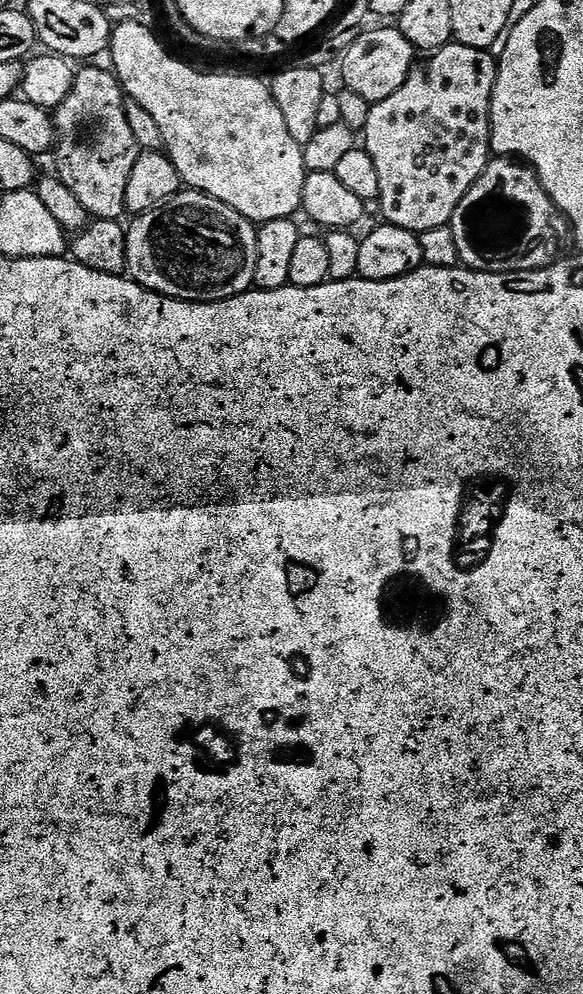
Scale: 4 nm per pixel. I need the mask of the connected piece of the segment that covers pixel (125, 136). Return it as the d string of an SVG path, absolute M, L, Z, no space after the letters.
M84 66L76 73L76 81L66 94L66 102L54 109L57 141L55 175L86 206L89 217L97 220L120 220L126 212L126 181L138 162L141 149L138 138L130 130L126 114L126 93L120 81L107 67Z

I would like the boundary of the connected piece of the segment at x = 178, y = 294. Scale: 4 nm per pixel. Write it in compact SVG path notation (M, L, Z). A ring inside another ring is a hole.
M181 191L170 202L171 207L155 208L135 217L127 225L128 271L127 275L159 296L169 296L175 300L188 300L192 304L213 304L219 300L229 300L241 296L255 285L254 266L258 258L256 245L257 225L248 220L238 210L218 202L218 198L207 196L205 192Z

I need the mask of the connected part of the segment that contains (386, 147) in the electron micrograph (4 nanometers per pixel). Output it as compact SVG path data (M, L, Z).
M455 42L431 57L428 69L413 67L406 82L390 98L372 105L366 129L366 147L378 169L378 207L389 224L417 234L452 223L458 202L488 168L492 152L492 91L498 60L491 51Z

